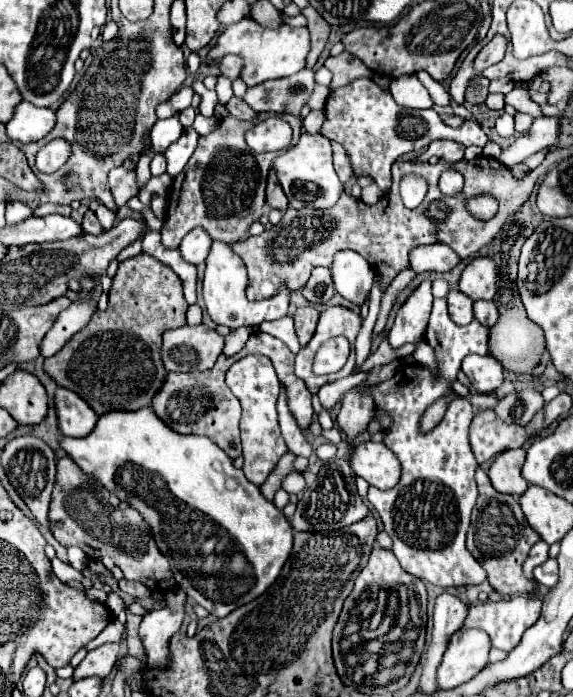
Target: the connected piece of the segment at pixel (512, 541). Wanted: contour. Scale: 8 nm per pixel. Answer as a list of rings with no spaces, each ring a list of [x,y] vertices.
[[[482,468],[476,470],[476,482],[478,482],[478,502],[472,510],[472,524],[468,530],[470,554],[482,564],[482,568],[488,572],[488,582],[500,594],[508,596],[508,594],[534,592],[536,582],[524,578],[522,564],[528,556],[528,550],[532,548],[532,544],[536,544],[540,540],[540,536],[526,522],[524,512],[520,510],[518,498],[496,492],[490,484],[488,474]]]

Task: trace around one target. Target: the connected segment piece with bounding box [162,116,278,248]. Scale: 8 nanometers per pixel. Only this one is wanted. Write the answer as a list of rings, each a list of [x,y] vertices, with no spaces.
[[[226,116],[216,130],[198,138],[198,146],[186,168],[174,178],[168,194],[168,208],[162,228],[162,242],[168,248],[178,248],[184,234],[192,228],[204,228],[214,240],[234,244],[246,234],[252,222],[258,222],[266,204],[266,178],[276,152],[258,154],[248,148],[244,132],[250,122]]]

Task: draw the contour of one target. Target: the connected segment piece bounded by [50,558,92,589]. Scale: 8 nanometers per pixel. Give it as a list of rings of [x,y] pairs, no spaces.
[[[52,558],[50,562],[52,562],[52,568],[54,568],[54,572],[58,574],[58,578],[60,578],[62,582],[78,580],[81,581],[85,589],[92,587],[92,580],[84,577],[81,572],[78,572],[78,570],[74,570],[70,564],[66,564],[66,562],[58,560],[58,558]]]

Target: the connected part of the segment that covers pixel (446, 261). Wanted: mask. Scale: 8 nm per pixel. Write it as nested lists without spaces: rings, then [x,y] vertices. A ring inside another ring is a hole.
[[[446,244],[418,246],[410,252],[410,268],[418,274],[422,272],[448,272],[460,262],[458,254]]]

